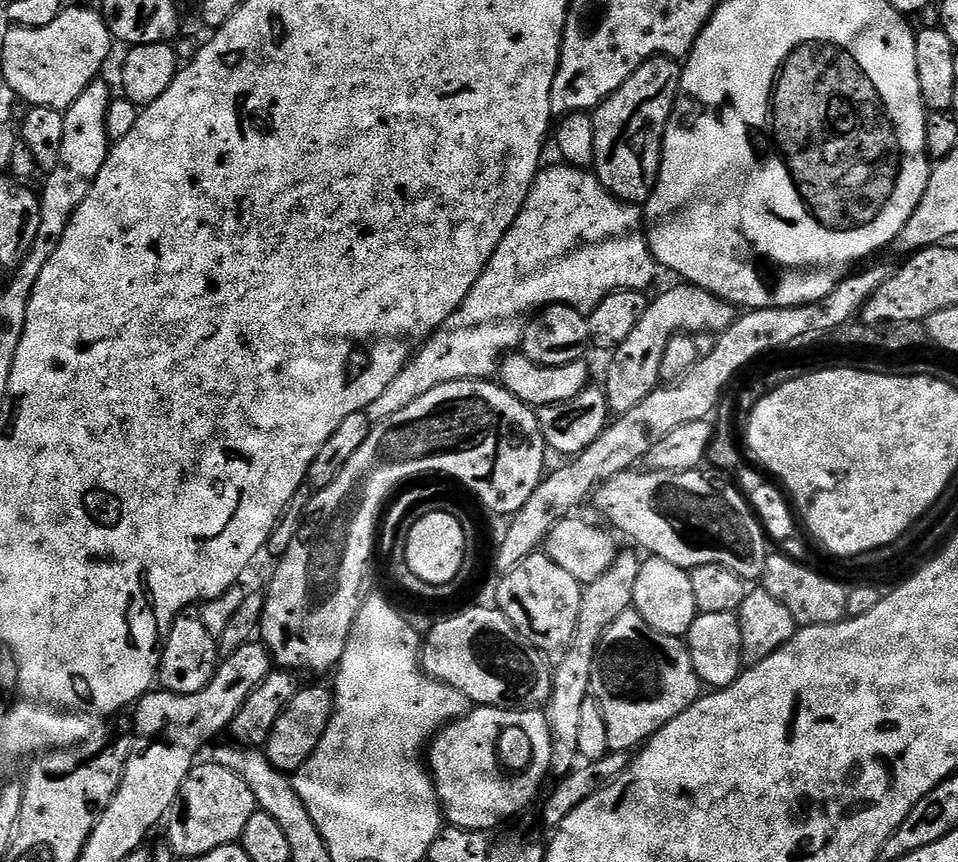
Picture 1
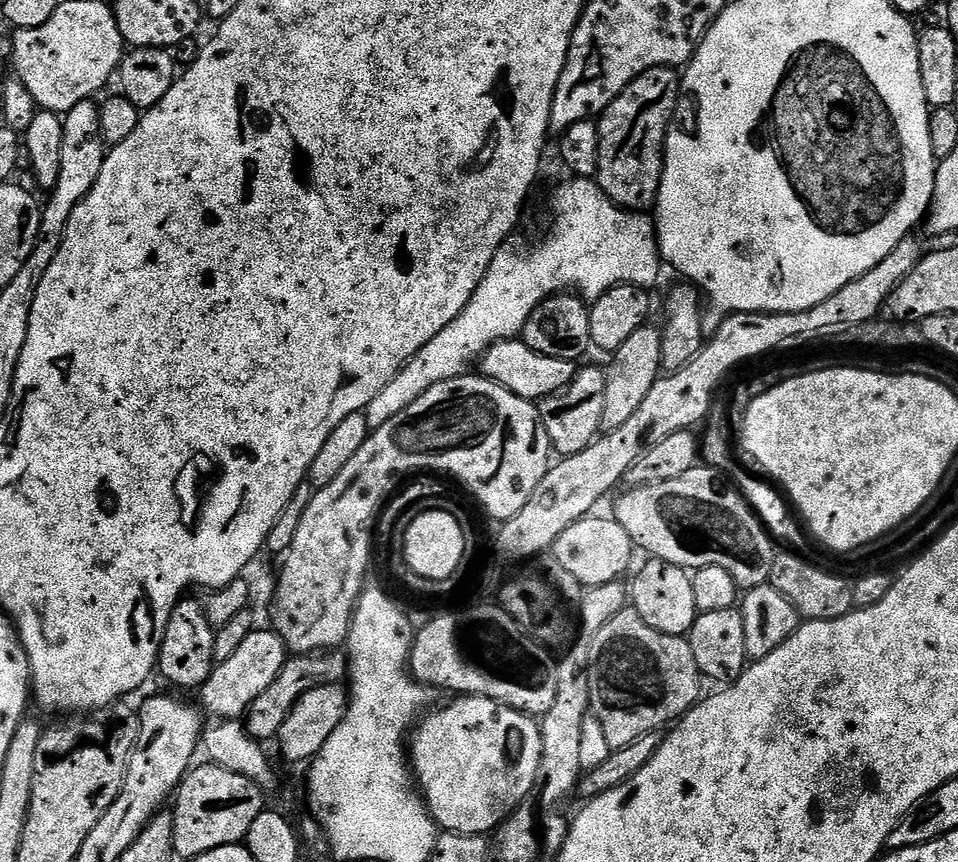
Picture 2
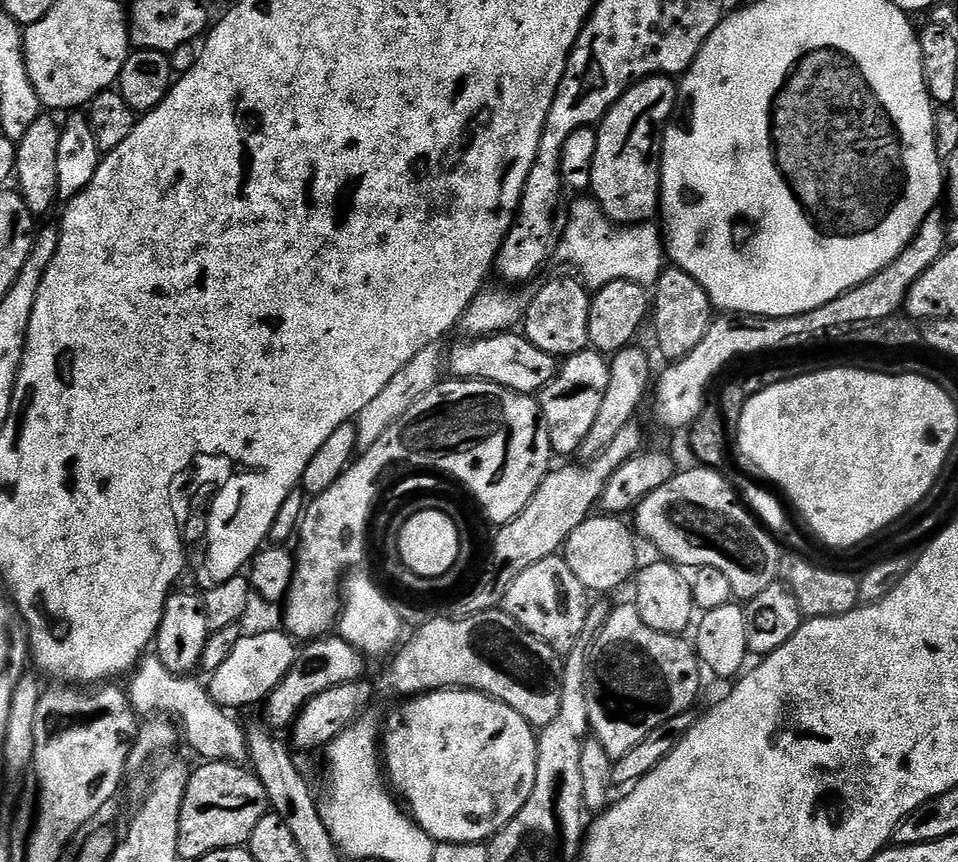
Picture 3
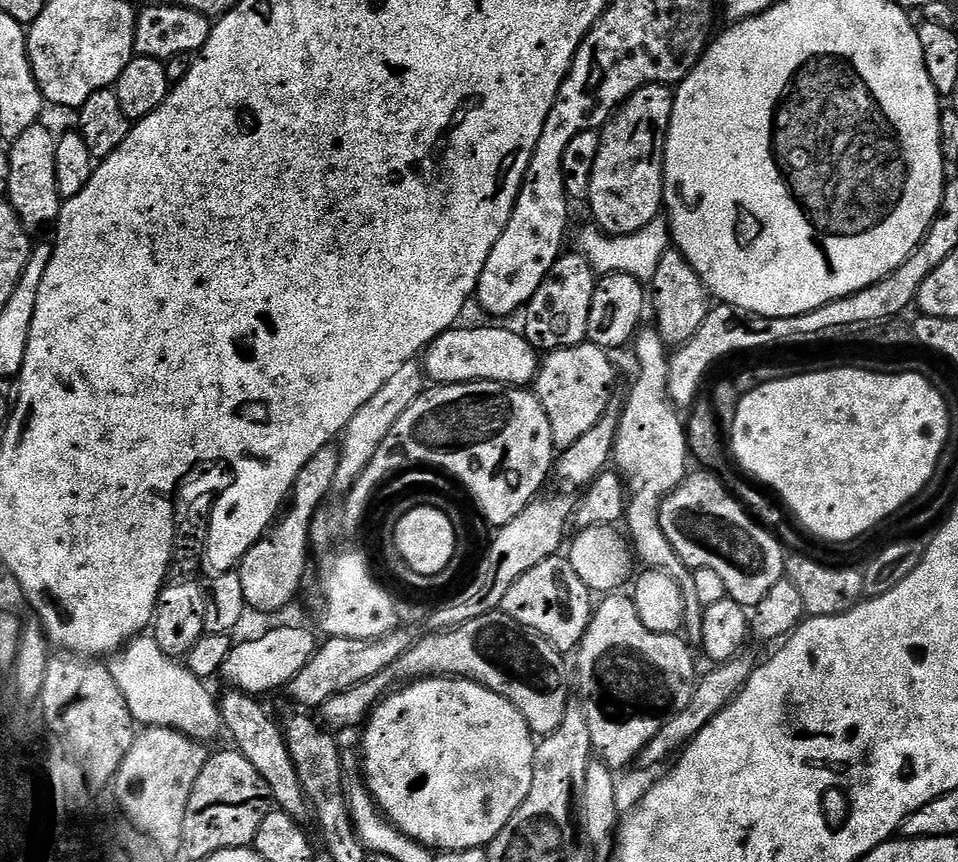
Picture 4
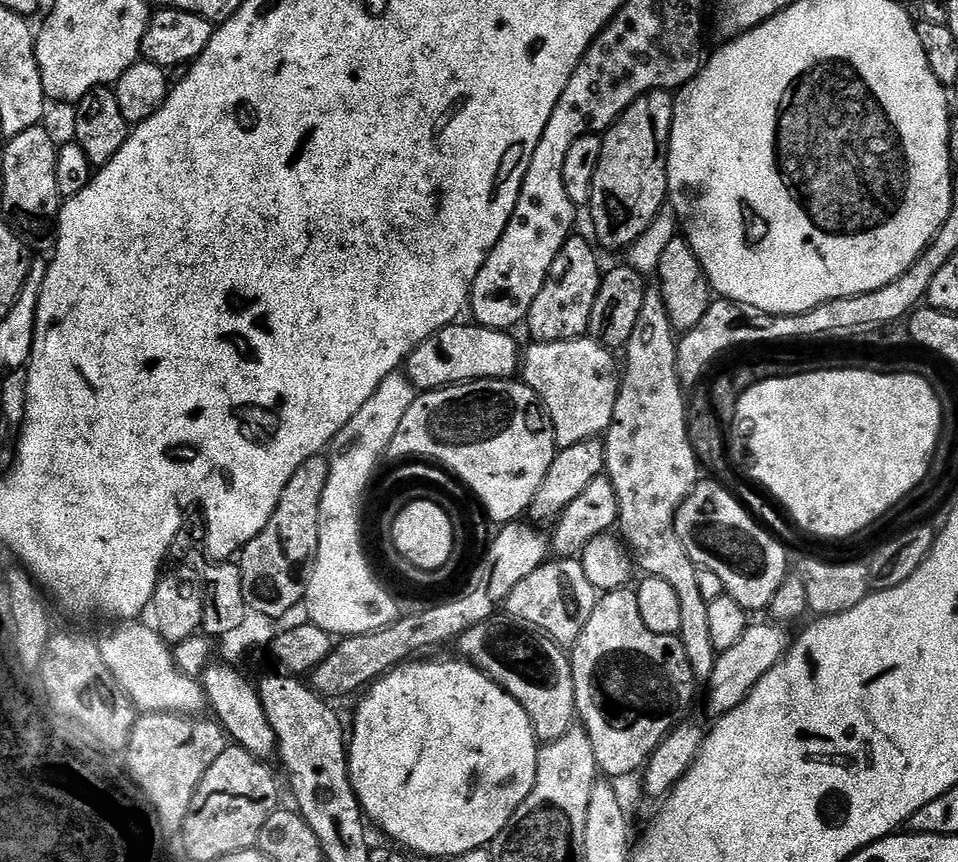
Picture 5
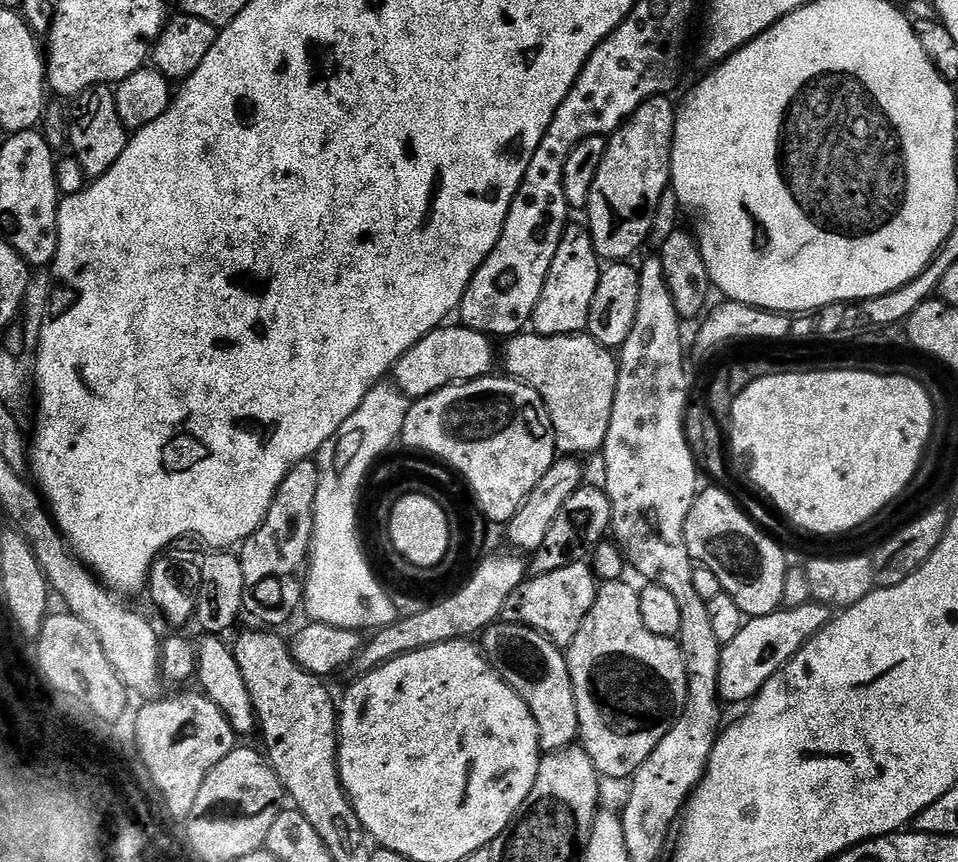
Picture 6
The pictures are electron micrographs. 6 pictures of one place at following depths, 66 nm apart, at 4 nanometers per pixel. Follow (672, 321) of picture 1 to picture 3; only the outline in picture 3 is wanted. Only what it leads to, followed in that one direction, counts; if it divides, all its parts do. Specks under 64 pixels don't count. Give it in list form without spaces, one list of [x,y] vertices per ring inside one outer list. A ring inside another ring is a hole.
[[[636,347],[623,348],[611,357],[608,366],[610,382],[606,382],[606,394],[602,397],[602,407],[598,409],[598,418],[590,425],[590,434],[582,438],[582,446],[578,453],[581,461],[592,460],[598,454],[602,454],[602,450],[606,450],[606,446],[610,446],[610,442],[618,438],[618,433],[637,419],[636,411],[644,400],[644,391],[647,388],[649,391],[653,383],[654,371],[652,372],[652,364],[648,361],[647,354]]]

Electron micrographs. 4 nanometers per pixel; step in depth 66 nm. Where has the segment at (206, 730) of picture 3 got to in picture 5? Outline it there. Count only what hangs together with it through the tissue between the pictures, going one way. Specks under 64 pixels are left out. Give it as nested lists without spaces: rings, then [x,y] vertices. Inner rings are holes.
[[[124,622],[113,632],[99,637],[102,662],[114,674],[118,686],[130,697],[141,713],[175,712],[200,714],[205,711],[204,686],[197,677],[187,676],[178,670],[172,658],[172,648],[160,637],[151,623]]]

